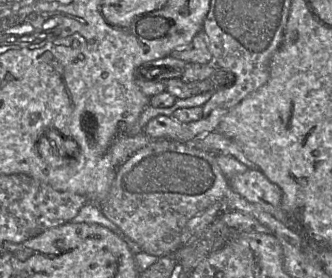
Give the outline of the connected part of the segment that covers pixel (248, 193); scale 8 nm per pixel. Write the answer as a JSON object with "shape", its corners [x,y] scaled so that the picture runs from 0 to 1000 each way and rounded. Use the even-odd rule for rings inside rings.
{"shape":[[[747,601],[735,622],[687,637],[693,669],[759,730],[798,730],[849,752],[849,683],[774,601]]]}

